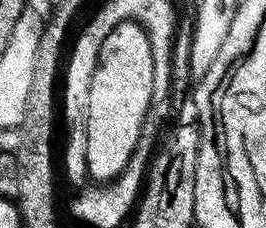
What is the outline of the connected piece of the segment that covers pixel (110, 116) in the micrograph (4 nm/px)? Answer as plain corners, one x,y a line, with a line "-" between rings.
124,20
100,47
98,62
90,78
90,102
86,118
84,159
86,172
96,182
111,182
122,172
126,162
138,146
138,138
145,121
154,85
154,59
151,57
150,38
135,20

